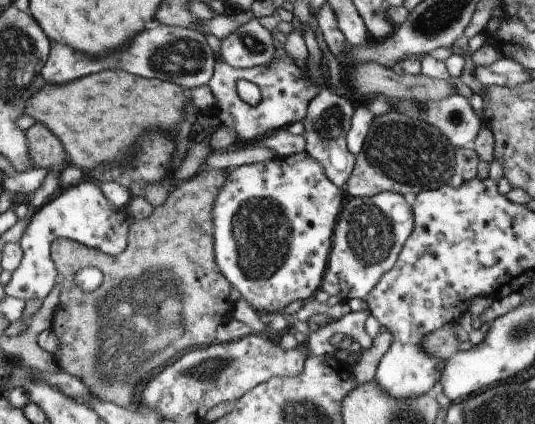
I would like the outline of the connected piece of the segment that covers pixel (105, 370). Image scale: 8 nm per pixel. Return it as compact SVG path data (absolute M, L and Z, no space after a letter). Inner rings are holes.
M204 169L185 182L179 182L166 202L153 207L152 214L145 220L130 220L126 248L117 256L101 254L65 238L53 242L52 258L61 284L60 301L53 312L51 325L60 344L54 361L63 373L79 378L99 400L119 407L137 405L141 380L145 380L145 376L161 372L165 365L193 348L214 344L214 330L232 318L233 303L228 298L231 286L214 262L211 218L213 200L227 173L227 169ZM85 266L97 268L102 273L102 284L91 292L81 292L73 280L78 268Z

